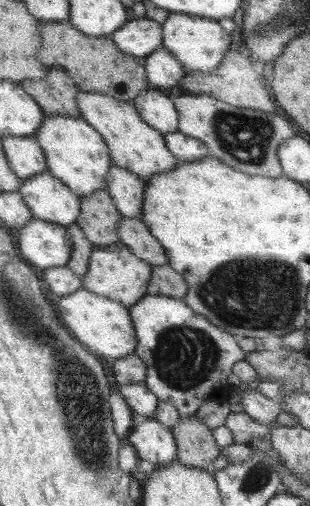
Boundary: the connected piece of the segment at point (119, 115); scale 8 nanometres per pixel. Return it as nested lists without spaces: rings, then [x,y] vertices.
[[[81,89],[77,99],[80,115],[106,139],[113,164],[127,168],[143,181],[148,181],[155,174],[174,170],[181,163],[166,144],[164,133],[151,127],[142,118],[134,103]]]

